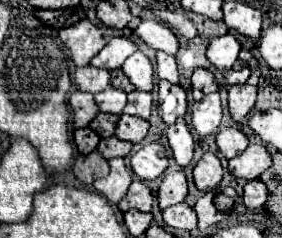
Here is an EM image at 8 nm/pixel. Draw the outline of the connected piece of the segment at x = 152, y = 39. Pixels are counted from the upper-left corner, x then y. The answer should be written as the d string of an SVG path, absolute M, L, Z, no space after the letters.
M143 21L137 31L135 31L149 47L157 49L157 51L167 51L171 55L177 53L179 49L179 41L175 37L175 33L165 25L165 23L159 23L159 21Z

